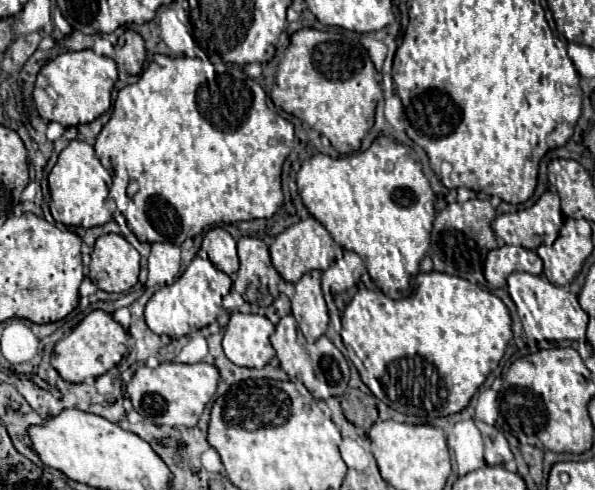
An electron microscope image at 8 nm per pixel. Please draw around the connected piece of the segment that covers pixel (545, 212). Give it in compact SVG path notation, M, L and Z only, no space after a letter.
M544 192L532 208L496 216L492 230L508 245L536 250L542 244L552 244L562 224L558 194Z

